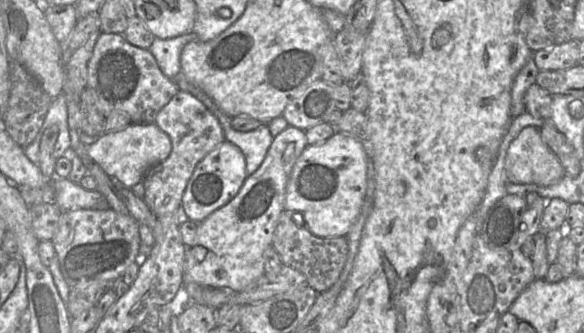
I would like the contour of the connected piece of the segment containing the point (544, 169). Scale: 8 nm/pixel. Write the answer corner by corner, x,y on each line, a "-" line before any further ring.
526,126
514,139
505,160
506,177
515,184
551,186
565,171
557,156
544,143
540,129

